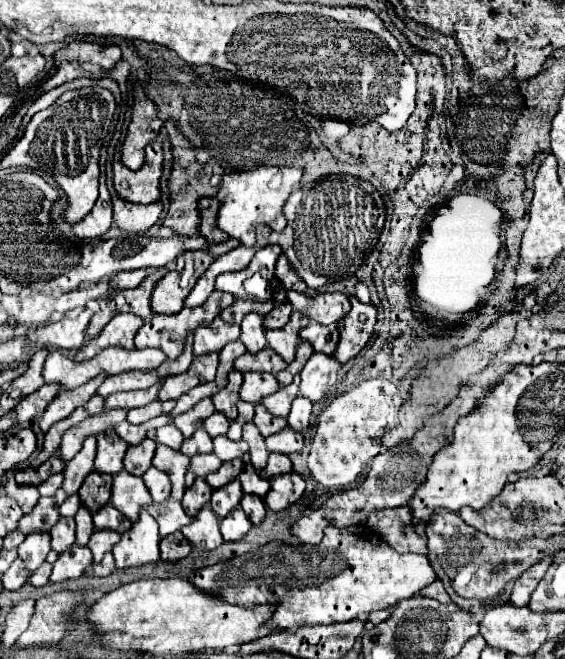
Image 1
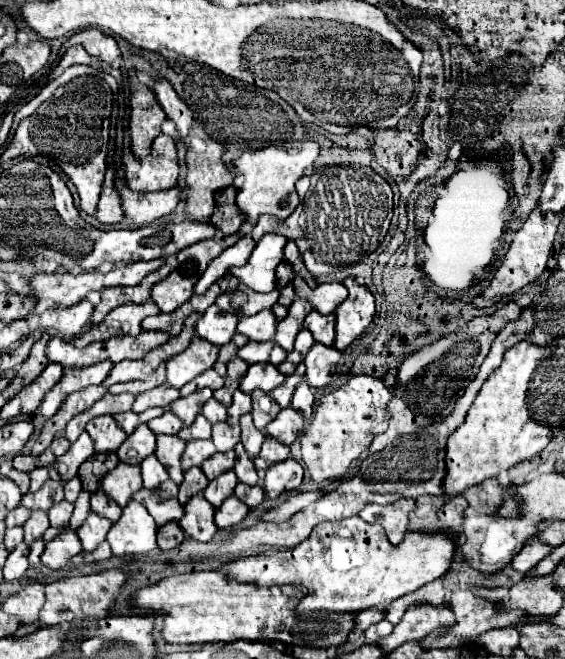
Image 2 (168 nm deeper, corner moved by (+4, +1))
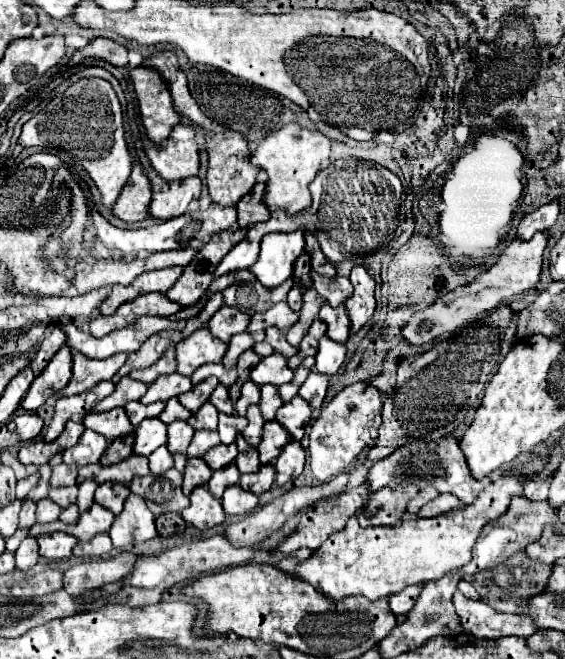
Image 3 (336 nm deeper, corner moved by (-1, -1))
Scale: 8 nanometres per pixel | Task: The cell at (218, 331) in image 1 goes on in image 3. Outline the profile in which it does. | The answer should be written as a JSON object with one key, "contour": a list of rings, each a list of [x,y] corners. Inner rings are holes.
{"contour":[[[224,305],[222,309],[218,309],[212,319],[208,321],[208,329],[212,331],[214,337],[218,337],[220,341],[230,341],[232,335],[246,331],[250,323],[250,315],[236,309],[236,307],[228,307]]]}

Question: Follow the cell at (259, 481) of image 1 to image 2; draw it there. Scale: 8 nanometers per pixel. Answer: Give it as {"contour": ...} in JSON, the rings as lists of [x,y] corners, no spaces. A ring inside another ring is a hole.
{"contour":[[[241,443],[235,447],[235,453],[237,453],[237,461],[235,461],[233,471],[235,471],[237,479],[241,483],[245,483],[245,485],[257,485],[259,483],[259,475],[257,475],[255,467],[253,467],[253,461],[249,459],[249,455],[245,453]]]}

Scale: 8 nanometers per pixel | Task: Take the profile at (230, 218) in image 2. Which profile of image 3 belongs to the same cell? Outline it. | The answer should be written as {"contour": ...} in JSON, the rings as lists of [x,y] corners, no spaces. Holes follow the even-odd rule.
{"contour":[[[256,183],[252,193],[242,197],[240,203],[236,205],[238,225],[242,229],[248,229],[254,223],[270,219],[270,209],[264,205],[264,189],[266,189],[266,183]]]}

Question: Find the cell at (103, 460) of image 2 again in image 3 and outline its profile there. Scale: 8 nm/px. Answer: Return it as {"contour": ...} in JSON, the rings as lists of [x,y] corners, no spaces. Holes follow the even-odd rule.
{"contour":[[[128,433],[124,437],[118,437],[116,441],[112,441],[104,453],[104,457],[100,459],[102,465],[114,465],[126,457],[132,455],[132,447],[134,447],[134,433]]]}

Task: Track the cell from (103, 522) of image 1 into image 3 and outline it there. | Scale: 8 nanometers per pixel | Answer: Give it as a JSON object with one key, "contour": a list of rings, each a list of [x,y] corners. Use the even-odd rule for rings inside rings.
{"contour":[[[106,481],[106,483],[98,485],[94,501],[100,503],[102,507],[110,509],[114,515],[118,515],[120,509],[124,507],[124,501],[126,501],[128,495],[130,495],[130,489],[128,489],[124,483],[112,483],[112,481]]]}

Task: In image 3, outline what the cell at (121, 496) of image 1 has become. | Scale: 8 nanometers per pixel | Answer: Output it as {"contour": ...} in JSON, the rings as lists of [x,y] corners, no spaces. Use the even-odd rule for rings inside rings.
{"contour":[[[130,455],[128,459],[116,463],[116,465],[84,465],[80,467],[80,477],[82,479],[94,479],[96,483],[104,483],[104,481],[120,481],[124,485],[128,485],[128,481],[134,475],[146,475],[148,469],[148,459],[142,455]]]}

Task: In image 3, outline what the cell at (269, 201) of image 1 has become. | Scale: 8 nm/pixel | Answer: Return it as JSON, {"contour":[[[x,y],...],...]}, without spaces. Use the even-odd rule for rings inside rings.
{"contour":[[[288,123],[278,131],[272,131],[264,141],[252,149],[252,163],[260,165],[268,175],[268,187],[264,203],[270,209],[286,209],[288,215],[296,215],[312,205],[308,185],[314,181],[322,161],[330,157],[330,139],[320,133],[306,129],[298,123]]]}

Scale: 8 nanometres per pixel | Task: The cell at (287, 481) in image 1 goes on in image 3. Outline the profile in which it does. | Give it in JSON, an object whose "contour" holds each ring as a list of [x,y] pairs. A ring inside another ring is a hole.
{"contour":[[[290,441],[276,459],[276,483],[286,485],[304,469],[304,449],[298,441]]]}

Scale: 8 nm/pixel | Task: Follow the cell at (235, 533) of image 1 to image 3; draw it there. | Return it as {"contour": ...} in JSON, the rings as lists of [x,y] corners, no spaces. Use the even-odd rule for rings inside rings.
{"contour":[[[238,483],[230,485],[222,495],[222,505],[226,515],[246,515],[258,505],[258,497],[252,491],[244,491]]]}

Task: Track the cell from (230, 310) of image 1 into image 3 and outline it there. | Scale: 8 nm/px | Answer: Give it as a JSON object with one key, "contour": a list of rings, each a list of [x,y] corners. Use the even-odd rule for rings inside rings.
{"contour":[[[292,277],[273,289],[266,289],[262,283],[258,283],[258,279],[242,281],[224,289],[224,299],[230,307],[244,309],[252,315],[254,311],[266,311],[274,304],[285,301],[294,284]]]}

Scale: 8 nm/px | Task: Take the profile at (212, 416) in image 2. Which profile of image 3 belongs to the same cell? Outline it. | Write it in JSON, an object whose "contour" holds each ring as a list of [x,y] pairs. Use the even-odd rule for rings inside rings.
{"contour":[[[218,383],[218,387],[214,389],[214,393],[210,395],[210,401],[218,407],[218,411],[222,411],[222,413],[226,413],[226,415],[232,415],[234,405],[232,405],[232,401],[230,401],[230,397],[228,397],[228,389],[226,389],[222,383]]]}

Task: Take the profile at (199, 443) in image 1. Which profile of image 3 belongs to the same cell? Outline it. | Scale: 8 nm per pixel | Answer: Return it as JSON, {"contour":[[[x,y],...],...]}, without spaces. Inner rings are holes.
{"contour":[[[206,401],[196,413],[192,413],[192,417],[188,419],[188,425],[192,425],[194,429],[214,431],[218,427],[218,409],[210,401]]]}

